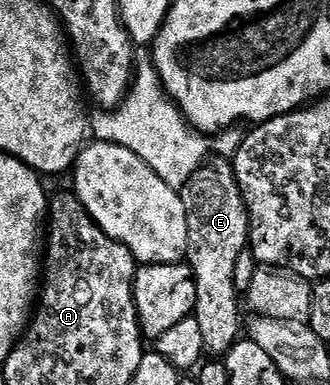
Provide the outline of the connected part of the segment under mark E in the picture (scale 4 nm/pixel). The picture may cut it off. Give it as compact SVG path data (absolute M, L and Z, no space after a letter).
M221 158L207 160L204 166L200 166L200 170L196 170L196 174L192 174L192 178L188 178L188 182L180 190L180 195L188 218L186 260L190 265L190 269L194 272L194 281L196 282L196 302L194 303L192 315L196 322L200 322L200 335L203 339L205 351L211 357L222 358L232 350L234 343L240 339L241 332L238 331L241 328L243 331L244 328L244 320L242 324L243 309L240 307L240 293L233 278L235 277L236 262L239 261L241 252L246 250L250 243L248 210L246 209L240 186L236 182L233 163Z

